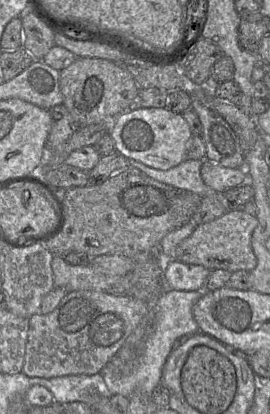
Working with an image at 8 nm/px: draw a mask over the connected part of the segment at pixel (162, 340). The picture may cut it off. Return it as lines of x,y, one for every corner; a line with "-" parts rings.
166,289
153,303
153,324
144,351
138,359
137,368
130,375
115,375
115,367
110,360
100,372
112,395
119,394
127,398
133,393
152,396
154,389
161,384
164,365
177,341
200,331
193,315
193,308
206,292
211,291

